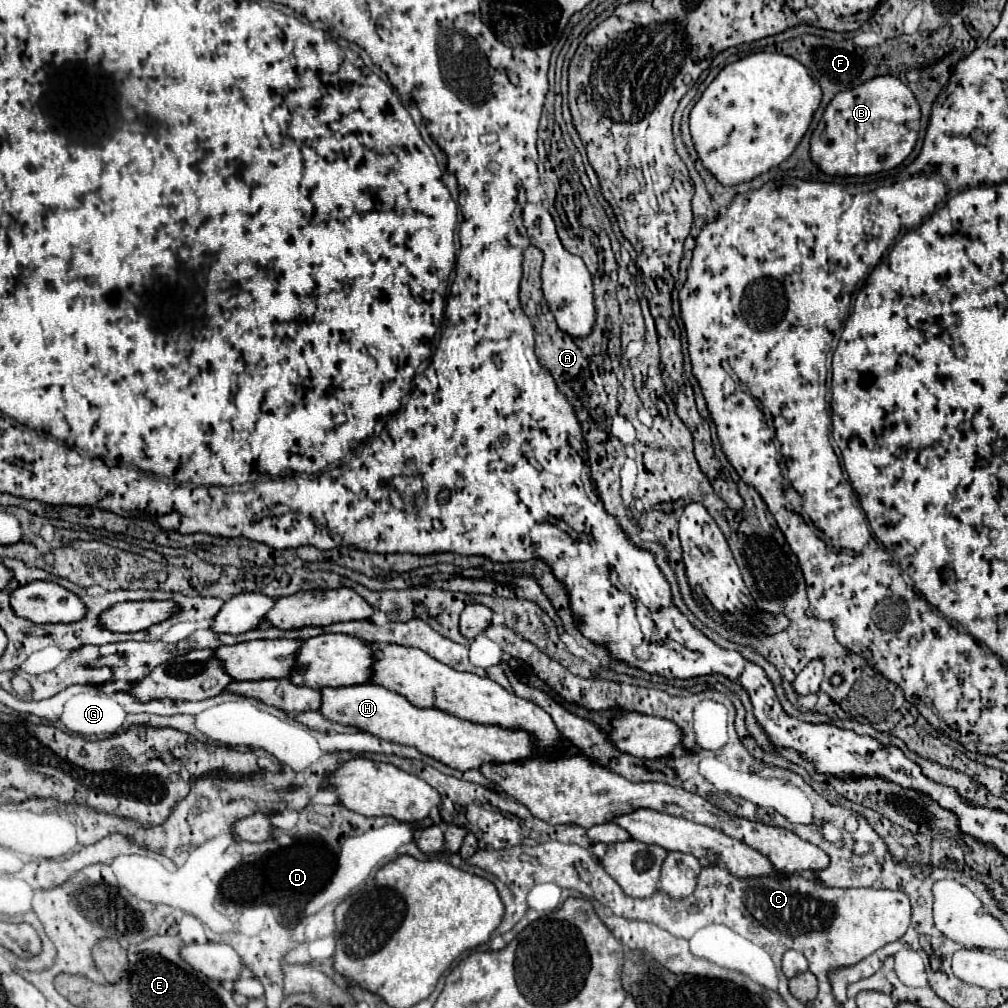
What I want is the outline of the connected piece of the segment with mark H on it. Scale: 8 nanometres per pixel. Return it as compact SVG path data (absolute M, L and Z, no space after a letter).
M374 683L350 687L324 687L320 713L334 723L352 725L360 731L372 733L384 741L416 747L420 753L458 771L480 769L484 761L520 761L532 753L532 737L526 731L510 731L496 725L478 725L452 717L438 709L418 709L408 699Z

